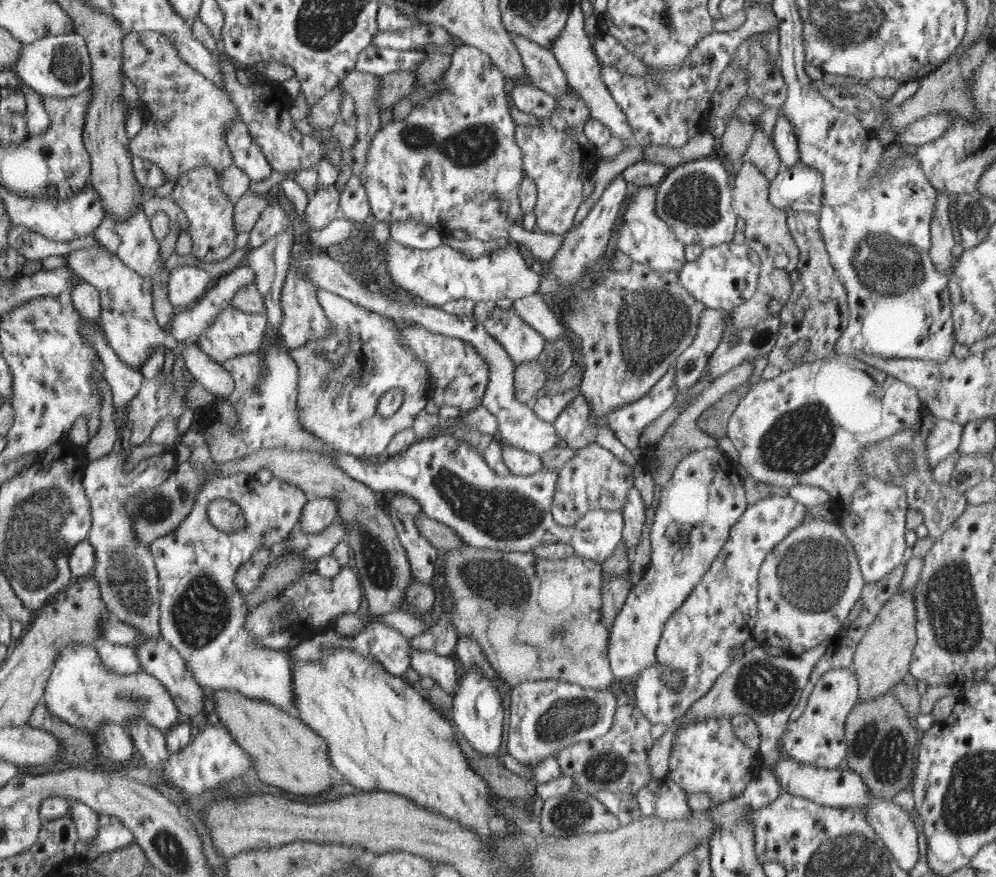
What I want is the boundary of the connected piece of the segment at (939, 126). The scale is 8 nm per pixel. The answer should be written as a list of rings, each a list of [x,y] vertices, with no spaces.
[[[931,113],[916,120],[904,131],[894,131],[895,144],[906,144],[906,146],[918,146],[920,148],[927,143],[932,143],[934,138],[942,137],[948,127],[950,127],[948,114]]]

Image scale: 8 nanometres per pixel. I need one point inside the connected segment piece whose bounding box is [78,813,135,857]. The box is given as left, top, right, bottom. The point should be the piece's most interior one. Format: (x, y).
(112, 834)

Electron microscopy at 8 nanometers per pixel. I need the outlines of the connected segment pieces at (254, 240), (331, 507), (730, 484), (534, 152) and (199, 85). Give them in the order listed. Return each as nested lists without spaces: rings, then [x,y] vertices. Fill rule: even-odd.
[[[278,202],[270,204],[258,217],[256,224],[250,231],[250,240],[248,246],[251,248],[259,247],[262,244],[272,238],[280,231],[289,228],[290,221],[286,212],[282,209],[282,206]]]
[[[332,497],[311,498],[301,512],[300,531],[316,534],[332,524],[339,514],[339,502]]]
[[[715,446],[691,452],[676,466],[669,481],[662,486],[660,499],[652,526],[650,526],[651,559],[637,586],[634,586],[625,600],[618,617],[610,629],[609,660],[613,664],[614,677],[620,679],[636,677],[654,664],[656,648],[668,618],[688,599],[692,589],[711,567],[729,537],[730,529],[745,513],[748,503],[744,485],[738,474],[738,467]]]
[[[573,86],[558,96],[557,109],[550,117],[540,120],[540,126],[518,126],[517,142],[525,154],[525,170],[533,180],[537,191],[537,202],[533,208],[539,232],[564,234],[574,224],[576,210],[583,202],[584,182],[600,163],[596,148],[584,133],[586,122],[590,120],[592,107],[581,99]]]
[[[140,31],[124,36],[124,73],[143,99],[144,126],[129,142],[132,156],[152,163],[164,172],[166,182],[176,182],[182,173],[212,166],[222,172],[233,165],[226,131],[239,116],[229,95],[205,75],[181,61],[177,45],[168,35]]]

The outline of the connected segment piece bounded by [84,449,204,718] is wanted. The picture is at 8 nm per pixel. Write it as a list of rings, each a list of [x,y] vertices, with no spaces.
[[[164,450],[164,468],[158,468],[154,457],[139,461],[130,471],[124,469],[128,462],[130,451],[110,452],[96,460],[91,460],[86,466],[85,489],[93,503],[93,529],[89,530],[88,542],[93,546],[95,563],[93,579],[100,582],[102,599],[110,610],[114,621],[132,625],[140,631],[142,640],[135,646],[137,654],[141,656],[142,670],[153,675],[164,684],[182,711],[185,718],[192,718],[202,714],[204,706],[204,692],[198,683],[194,672],[185,664],[181,653],[174,649],[161,636],[161,594],[160,575],[157,561],[148,543],[139,541],[133,528],[133,515],[125,509],[125,502],[134,499],[145,490],[157,489],[174,471],[174,452]]]

